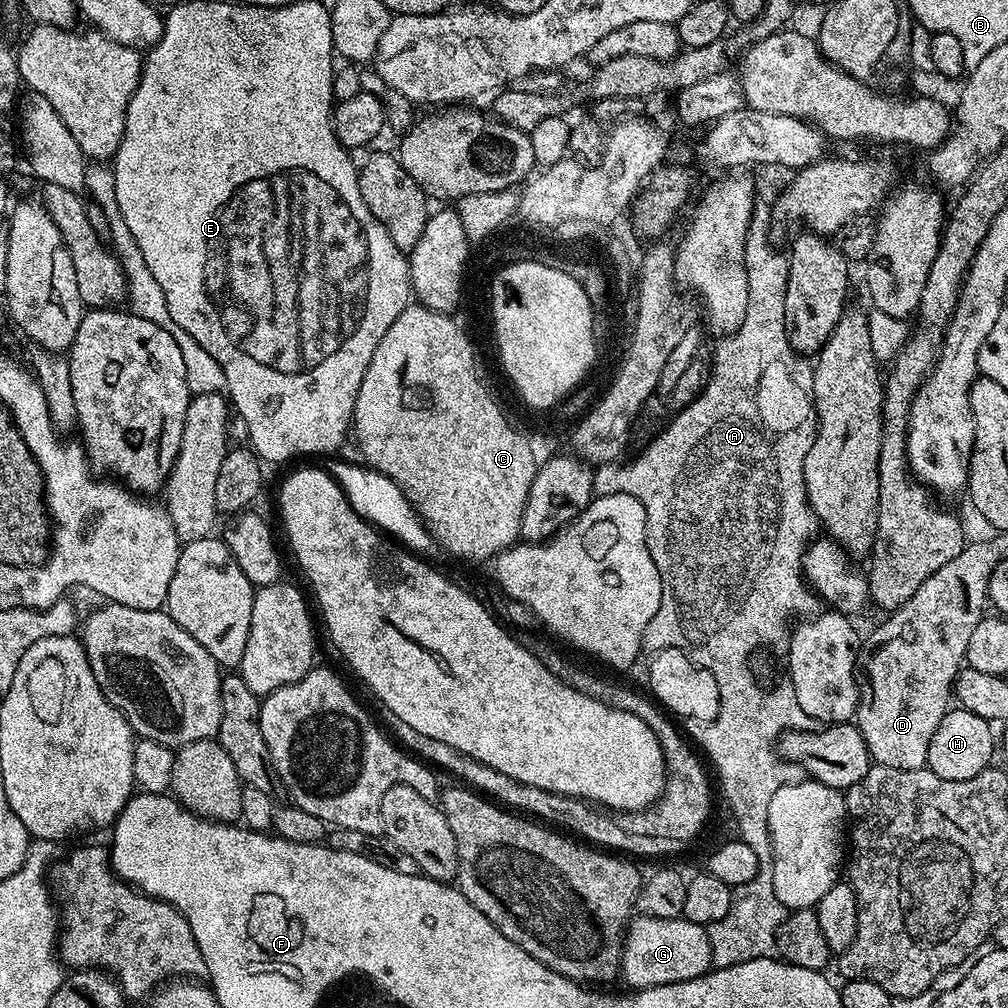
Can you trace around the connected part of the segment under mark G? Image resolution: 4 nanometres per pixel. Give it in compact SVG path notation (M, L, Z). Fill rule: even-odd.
M637 915L629 919L623 936L619 975L622 980L624 976L629 989L690 982L690 978L704 976L713 967L708 929L703 924L695 924L683 918L667 920Z

